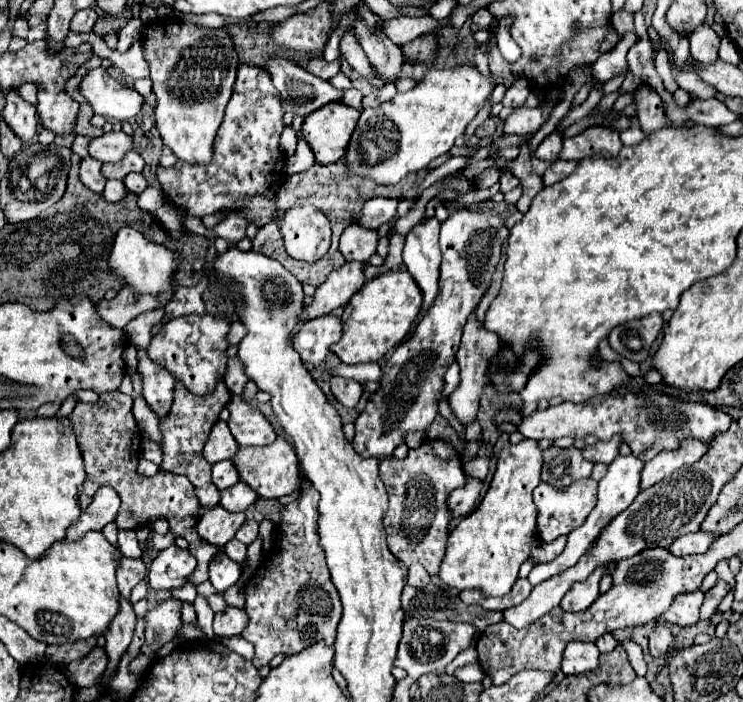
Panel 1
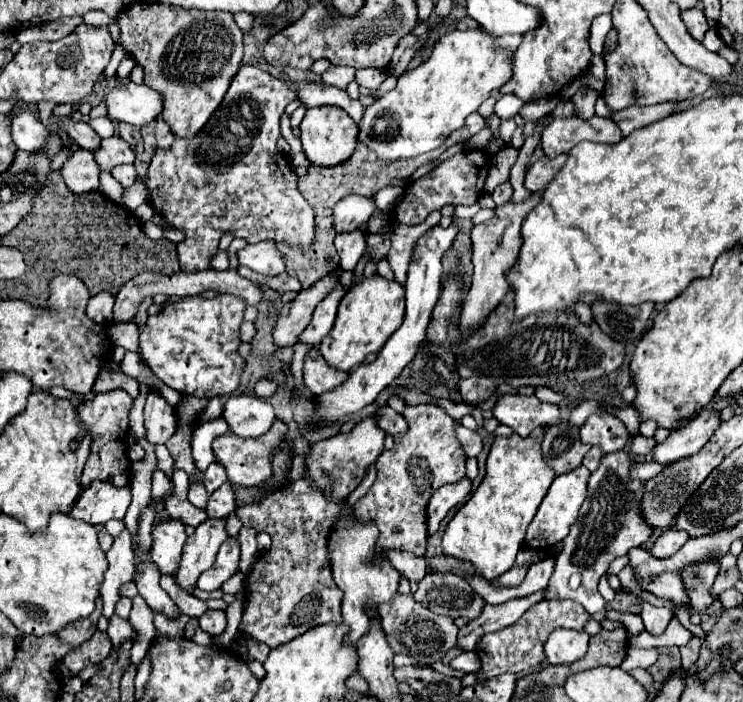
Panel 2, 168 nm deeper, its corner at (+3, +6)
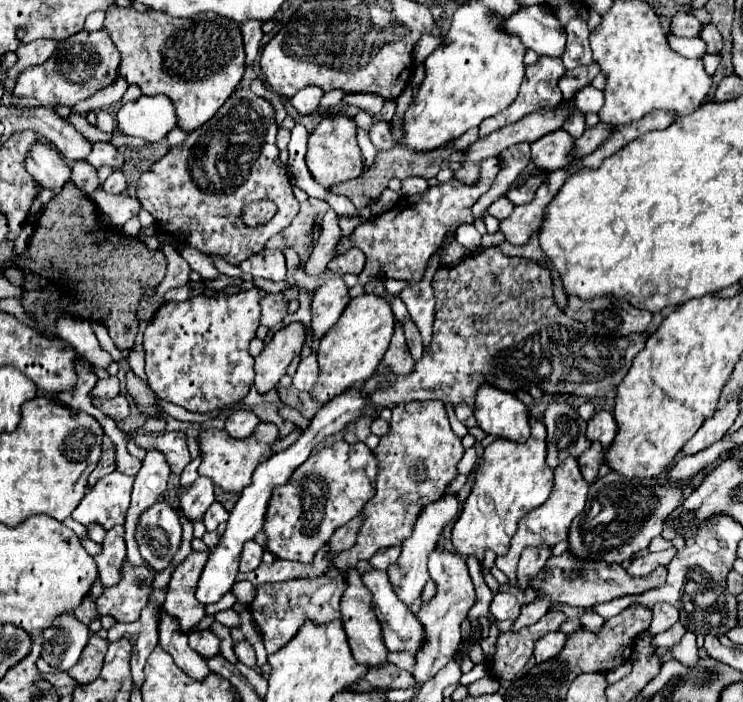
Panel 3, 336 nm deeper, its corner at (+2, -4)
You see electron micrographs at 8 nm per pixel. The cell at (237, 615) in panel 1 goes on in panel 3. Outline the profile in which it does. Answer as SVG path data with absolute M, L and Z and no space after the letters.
M209 629L191 631L189 633L189 647L193 647L193 651L197 651L201 657L209 659L219 653L219 639Z

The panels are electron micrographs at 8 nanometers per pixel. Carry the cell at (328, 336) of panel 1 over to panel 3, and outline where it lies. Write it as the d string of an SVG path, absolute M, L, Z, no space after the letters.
M331 275L313 295L311 303L311 327L315 329L315 339L321 339L341 317L349 303L349 293L339 275Z

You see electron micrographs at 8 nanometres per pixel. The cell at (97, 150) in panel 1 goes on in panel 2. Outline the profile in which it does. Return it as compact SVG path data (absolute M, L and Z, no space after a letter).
M66 119L62 123L60 131L68 133L74 139L76 145L80 145L82 149L88 149L88 151L96 151L100 147L100 141L102 141L102 137L88 123L84 123L84 121L74 123L72 119Z

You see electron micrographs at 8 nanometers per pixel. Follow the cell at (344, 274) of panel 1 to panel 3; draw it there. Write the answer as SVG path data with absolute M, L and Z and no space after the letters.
M293 323L273 335L265 345L263 353L255 357L255 389L265 395L277 387L279 379L287 373L293 357L301 353L305 341L305 331L301 323Z

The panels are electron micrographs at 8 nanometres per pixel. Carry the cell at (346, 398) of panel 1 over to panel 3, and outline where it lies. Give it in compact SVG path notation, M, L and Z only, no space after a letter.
M311 353L309 357L299 361L299 367L297 367L295 375L293 375L293 387L297 387L299 391L311 391L313 381L317 381L317 375L319 375L317 359Z

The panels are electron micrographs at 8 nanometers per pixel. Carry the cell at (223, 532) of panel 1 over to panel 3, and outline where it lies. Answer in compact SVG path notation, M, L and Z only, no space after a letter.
M193 551L173 573L167 589L165 599L165 613L171 615L179 623L179 631L187 633L191 631L203 617L203 605L197 603L193 591L197 589L197 579L203 571L203 565L207 563L207 553Z

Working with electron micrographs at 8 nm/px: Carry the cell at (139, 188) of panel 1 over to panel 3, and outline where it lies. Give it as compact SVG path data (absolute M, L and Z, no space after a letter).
M113 171L101 185L103 191L107 193L125 193L127 191L127 183L125 183L125 177L121 171Z

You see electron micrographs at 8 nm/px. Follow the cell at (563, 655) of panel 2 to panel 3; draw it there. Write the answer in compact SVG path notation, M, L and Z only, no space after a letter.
M553 631L549 635L543 635L541 639L537 639L535 649L533 649L533 657L537 663L551 659L551 655L557 655L557 651L561 651L561 647L565 645L567 635L561 631Z

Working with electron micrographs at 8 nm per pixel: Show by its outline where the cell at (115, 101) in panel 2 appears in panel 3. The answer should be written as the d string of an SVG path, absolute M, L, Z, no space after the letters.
M141 95L137 101L125 103L117 113L117 127L123 135L143 137L151 143L165 139L175 125L175 107L165 95Z

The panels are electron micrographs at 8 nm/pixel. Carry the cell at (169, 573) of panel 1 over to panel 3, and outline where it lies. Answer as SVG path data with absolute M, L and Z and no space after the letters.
M155 501L139 515L135 541L141 557L155 569L165 569L181 543L181 521L175 507L167 501Z

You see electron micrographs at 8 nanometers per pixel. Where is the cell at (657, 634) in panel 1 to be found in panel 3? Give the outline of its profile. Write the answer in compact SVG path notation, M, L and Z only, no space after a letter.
M657 603L657 607L653 607L653 623L649 627L651 635L659 635L667 631L677 619L679 619L679 611L673 605Z

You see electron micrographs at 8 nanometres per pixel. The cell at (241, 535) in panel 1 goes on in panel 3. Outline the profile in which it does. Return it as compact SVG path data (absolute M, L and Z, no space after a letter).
M247 541L245 547L243 547L243 553L241 553L241 561L239 561L239 571L241 573L249 573L253 569L259 567L261 563L261 555L263 555L263 547L257 545L255 541Z

